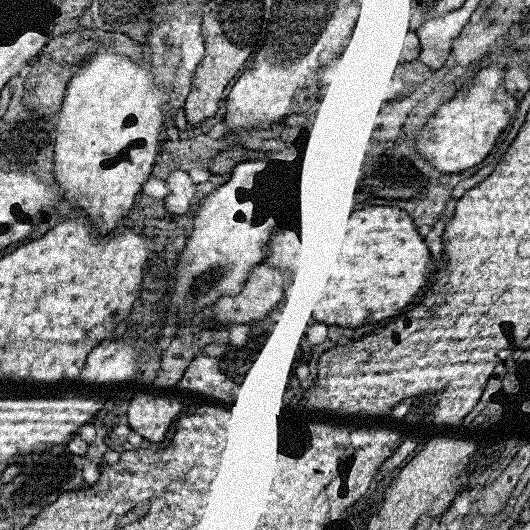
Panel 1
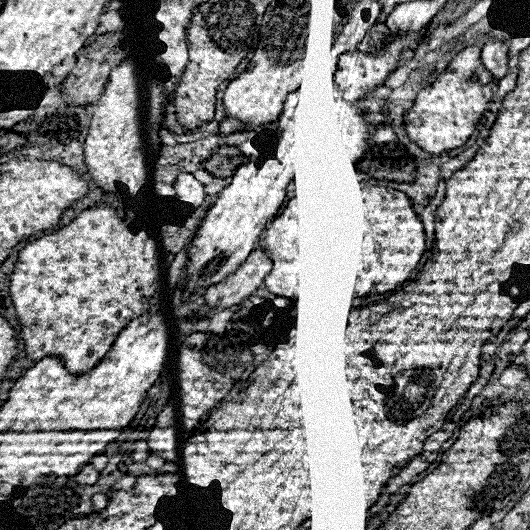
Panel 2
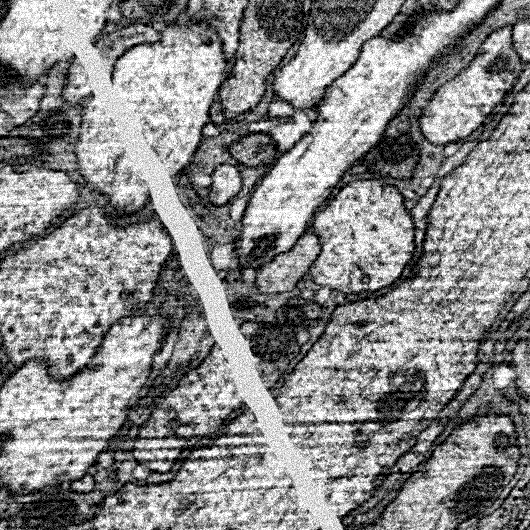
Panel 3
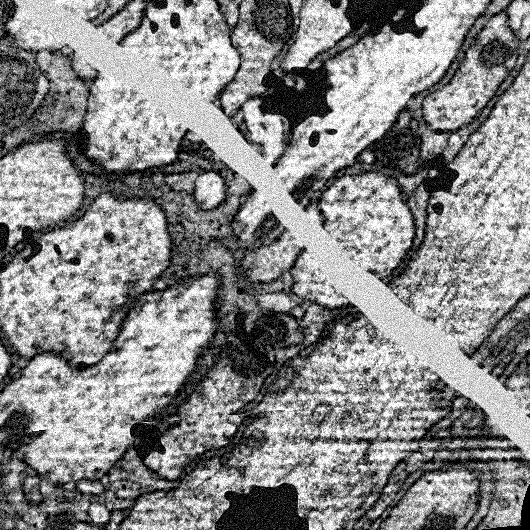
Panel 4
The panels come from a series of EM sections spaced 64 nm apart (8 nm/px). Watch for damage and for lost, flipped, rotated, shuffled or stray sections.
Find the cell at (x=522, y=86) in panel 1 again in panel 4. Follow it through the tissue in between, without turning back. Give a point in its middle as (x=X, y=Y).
(x=525, y=18)

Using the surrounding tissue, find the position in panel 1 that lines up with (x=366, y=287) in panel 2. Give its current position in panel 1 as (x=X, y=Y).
(x=360, y=316)

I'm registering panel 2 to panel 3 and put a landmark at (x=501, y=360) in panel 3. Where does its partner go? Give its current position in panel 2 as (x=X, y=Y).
(x=506, y=363)

